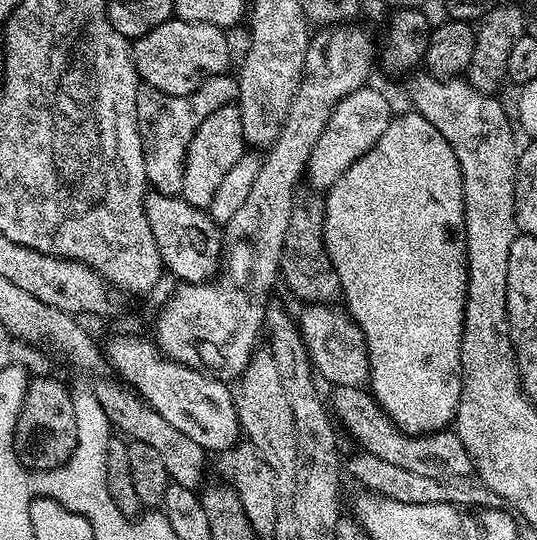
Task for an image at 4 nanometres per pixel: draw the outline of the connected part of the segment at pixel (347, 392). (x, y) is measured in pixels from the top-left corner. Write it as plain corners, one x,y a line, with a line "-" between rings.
336,386
333,392
328,393
327,404
331,409
336,421
345,426
346,430
362,444
364,451
375,458
383,458
383,462
391,462
395,466
400,466
403,470
411,470
414,474
423,474
430,478
455,478
456,476
468,476
474,471
473,460
467,454
463,442
458,438
456,431
442,430
431,432
427,436
411,436
402,430
396,422
379,406
379,402
373,397
372,391
364,387

